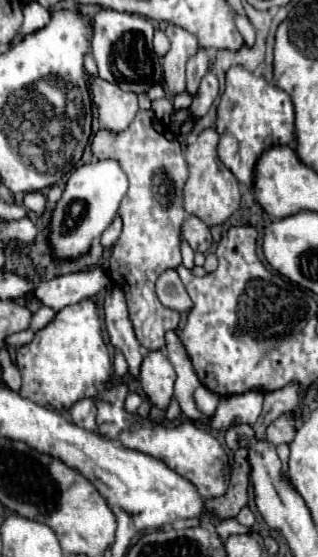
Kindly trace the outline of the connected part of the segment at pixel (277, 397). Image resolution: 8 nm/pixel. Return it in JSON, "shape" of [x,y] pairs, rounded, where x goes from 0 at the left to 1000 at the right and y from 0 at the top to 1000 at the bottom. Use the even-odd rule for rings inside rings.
{"shape":[[[928,688],[877,698],[877,702],[858,702],[858,706],[840,706],[833,709],[827,741],[808,752],[808,759],[796,763],[802,788],[833,788],[833,770],[846,767],[846,759],[858,759],[890,741],[909,741],[909,738],[928,734],[934,709],[940,709],[940,695]]]}

